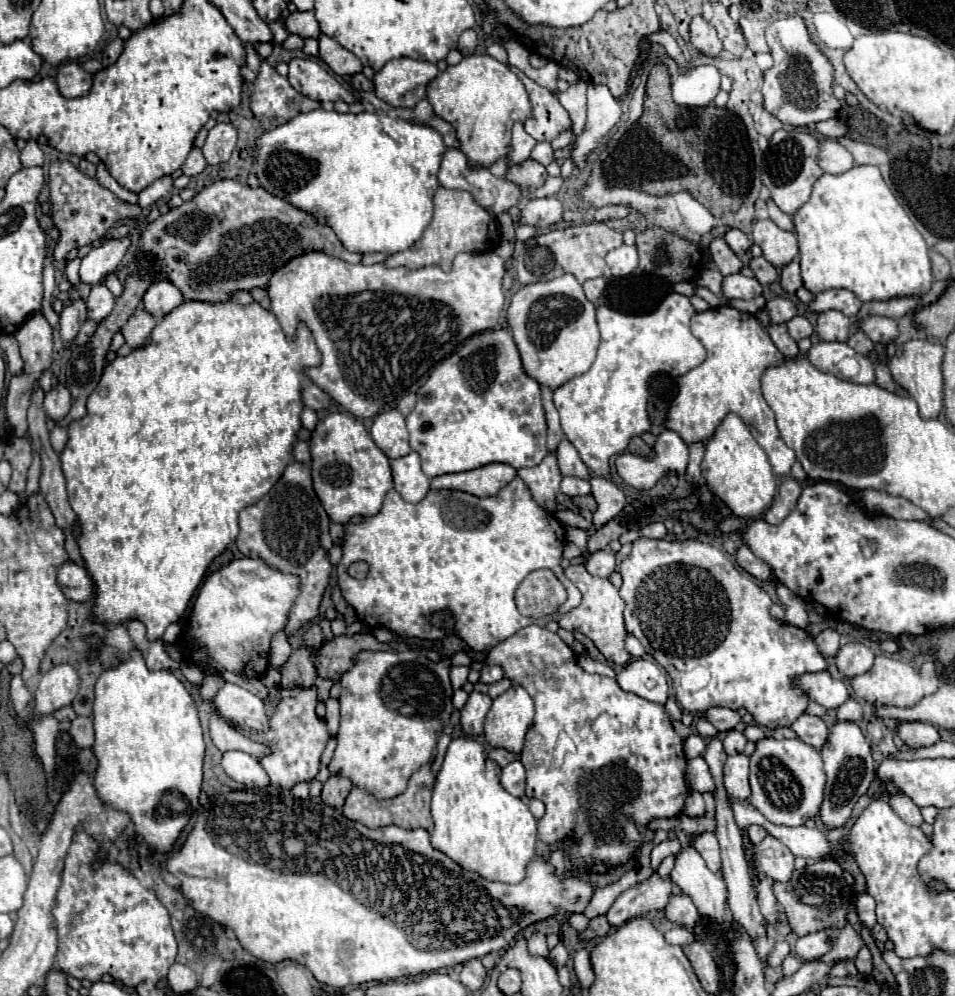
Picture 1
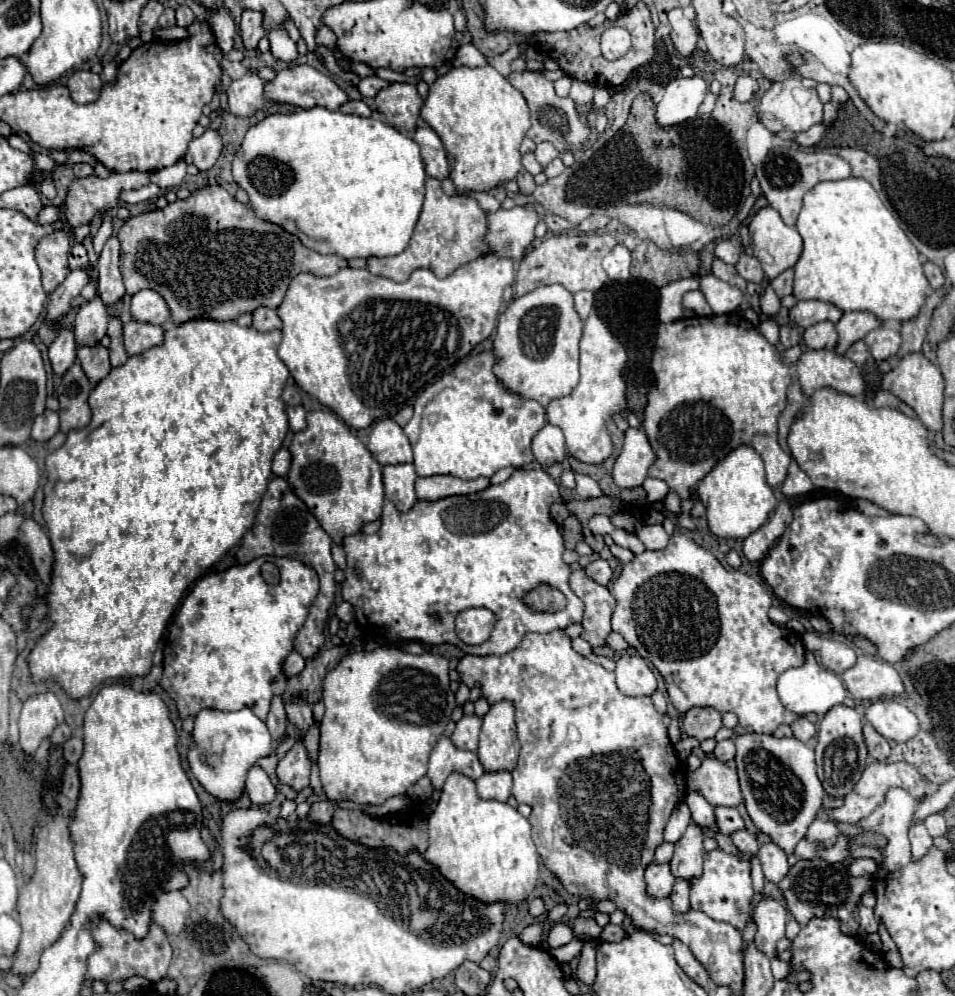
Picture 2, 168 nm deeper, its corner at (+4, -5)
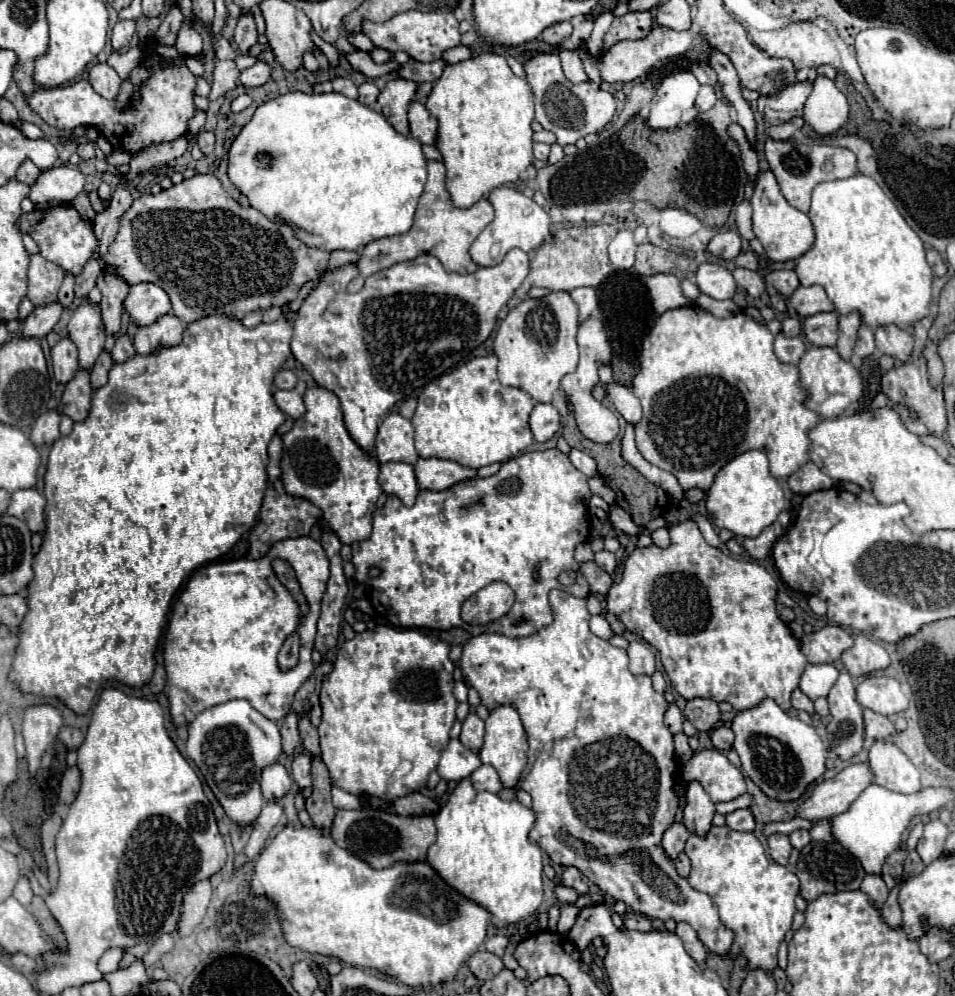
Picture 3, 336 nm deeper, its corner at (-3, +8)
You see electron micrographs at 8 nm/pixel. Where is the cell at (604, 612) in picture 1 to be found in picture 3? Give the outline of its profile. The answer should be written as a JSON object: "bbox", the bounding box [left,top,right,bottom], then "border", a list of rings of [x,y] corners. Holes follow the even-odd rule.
{"bbox":[581,561,613,599],"border":[[[593,561],[581,563],[581,573],[585,575],[585,579],[587,579],[589,587],[591,587],[591,593],[603,599],[607,595],[609,587],[611,587],[611,583],[613,583],[611,577],[603,569],[599,569]]]}

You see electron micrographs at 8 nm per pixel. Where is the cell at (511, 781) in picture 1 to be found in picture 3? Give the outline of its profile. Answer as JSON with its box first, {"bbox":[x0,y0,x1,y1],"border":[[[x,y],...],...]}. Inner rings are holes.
{"bbox":[469,765,503,793],"border":[[[481,765],[479,769],[475,769],[475,771],[469,775],[469,781],[473,781],[473,787],[475,787],[475,789],[489,791],[489,793],[499,793],[499,791],[503,789],[497,771],[495,771],[491,765]]]}

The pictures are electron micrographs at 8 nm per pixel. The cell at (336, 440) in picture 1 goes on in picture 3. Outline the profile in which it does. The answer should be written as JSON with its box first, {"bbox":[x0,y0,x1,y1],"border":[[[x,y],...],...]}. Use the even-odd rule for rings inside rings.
{"bbox":[279,385,381,545],"border":[[[319,385],[307,387],[303,401],[307,409],[305,415],[281,437],[283,455],[279,467],[285,491],[293,493],[293,497],[313,501],[313,505],[321,509],[321,521],[317,521],[317,525],[333,529],[343,545],[365,541],[371,533],[371,515],[381,495],[377,481],[379,465],[349,437],[343,425],[339,399],[333,391]]]}

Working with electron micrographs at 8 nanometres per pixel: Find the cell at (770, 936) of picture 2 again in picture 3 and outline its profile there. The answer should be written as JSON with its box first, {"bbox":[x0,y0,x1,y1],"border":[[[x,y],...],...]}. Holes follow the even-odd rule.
{"bbox":[685,825,799,973],"border":[[[711,825],[709,833],[705,837],[697,837],[695,833],[687,839],[685,853],[691,859],[691,873],[689,873],[689,883],[693,889],[707,893],[715,905],[719,907],[719,917],[721,923],[735,933],[733,945],[727,955],[723,957],[739,957],[743,955],[747,959],[747,971],[753,969],[763,969],[771,973],[777,967],[777,947],[783,941],[785,933],[791,929],[793,915],[795,915],[795,895],[799,893],[799,879],[797,875],[785,867],[775,863],[773,859],[767,859],[765,847],[757,839],[755,833],[745,833],[745,831],[733,831],[727,825]]]}

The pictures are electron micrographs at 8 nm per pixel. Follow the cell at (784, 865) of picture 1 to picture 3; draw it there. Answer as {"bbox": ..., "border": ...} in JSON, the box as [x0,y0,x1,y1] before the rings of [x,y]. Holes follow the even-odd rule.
{"bbox":[769,833,791,865],"border":[[[773,833],[769,837],[769,853],[771,857],[781,863],[781,865],[787,865],[789,863],[789,853],[791,853],[791,843],[789,843],[789,837],[783,835],[783,833]]]}

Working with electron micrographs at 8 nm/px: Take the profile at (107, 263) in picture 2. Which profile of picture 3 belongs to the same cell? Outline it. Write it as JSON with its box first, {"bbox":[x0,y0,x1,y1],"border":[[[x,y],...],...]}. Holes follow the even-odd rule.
{"bbox":[97,271,129,335],"border":[[[103,271],[97,279],[97,287],[103,293],[103,299],[99,303],[101,317],[105,321],[107,335],[119,335],[121,331],[121,315],[123,315],[123,301],[127,297],[129,285],[115,273]]]}

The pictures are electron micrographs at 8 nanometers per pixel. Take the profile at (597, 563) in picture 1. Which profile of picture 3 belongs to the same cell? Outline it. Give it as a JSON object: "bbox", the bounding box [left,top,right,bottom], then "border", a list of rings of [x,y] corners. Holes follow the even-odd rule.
{"bbox":[595,551,615,575],"border":[[[599,551],[599,553],[595,553],[595,563],[597,563],[601,569],[605,569],[609,575],[615,571],[615,555],[609,553],[609,551]]]}

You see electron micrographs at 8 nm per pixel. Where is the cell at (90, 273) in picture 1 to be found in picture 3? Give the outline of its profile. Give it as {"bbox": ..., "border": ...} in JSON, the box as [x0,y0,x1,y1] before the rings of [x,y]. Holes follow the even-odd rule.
{"bbox":[23,303,63,339],"border":[[[59,303],[33,309],[23,323],[23,337],[33,337],[33,339],[45,337],[53,329],[53,325],[59,321],[61,313],[63,313],[63,307]]]}

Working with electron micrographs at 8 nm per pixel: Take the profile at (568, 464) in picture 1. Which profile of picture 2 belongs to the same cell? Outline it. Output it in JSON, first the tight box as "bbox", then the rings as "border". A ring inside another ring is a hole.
{"bbox":[532,424,568,466],"border":[[[546,424],[532,440],[532,452],[536,456],[536,460],[542,466],[552,466],[562,462],[568,452],[566,452],[566,442],[564,442],[564,434],[558,426]]]}

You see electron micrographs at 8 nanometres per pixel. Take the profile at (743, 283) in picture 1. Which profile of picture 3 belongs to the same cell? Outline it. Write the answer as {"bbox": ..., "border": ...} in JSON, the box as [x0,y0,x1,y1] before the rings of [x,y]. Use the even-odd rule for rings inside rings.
{"bbox":[695,263,737,299],"border":[[[705,263],[697,269],[695,283],[701,293],[713,297],[713,299],[731,299],[737,291],[737,283],[733,275],[717,265],[717,263]]]}

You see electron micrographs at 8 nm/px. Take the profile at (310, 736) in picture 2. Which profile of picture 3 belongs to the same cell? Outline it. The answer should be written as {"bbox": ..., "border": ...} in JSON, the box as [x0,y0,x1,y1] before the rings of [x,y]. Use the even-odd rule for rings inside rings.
{"bbox":[305,757,335,835],"border":[[[315,757],[313,761],[313,795],[305,801],[307,813],[317,829],[321,829],[325,835],[329,833],[329,827],[335,817],[335,807],[331,803],[331,781],[329,771],[325,763]]]}

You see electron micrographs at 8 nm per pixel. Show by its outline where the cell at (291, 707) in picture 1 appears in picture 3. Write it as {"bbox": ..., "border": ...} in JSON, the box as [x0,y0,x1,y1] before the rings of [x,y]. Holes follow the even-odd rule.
{"bbox":[293,753,311,789],"border":[[[299,753],[293,759],[293,779],[301,789],[311,787],[311,757],[309,757],[309,753]]]}

